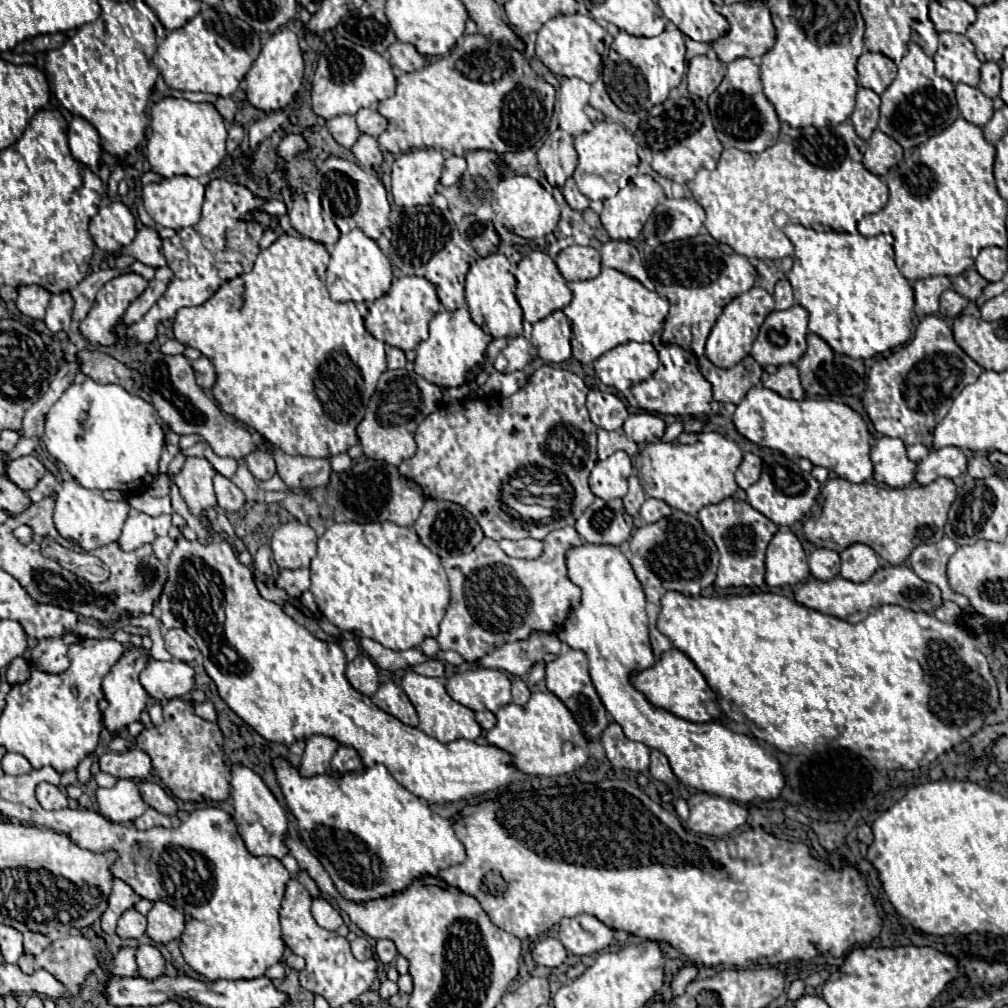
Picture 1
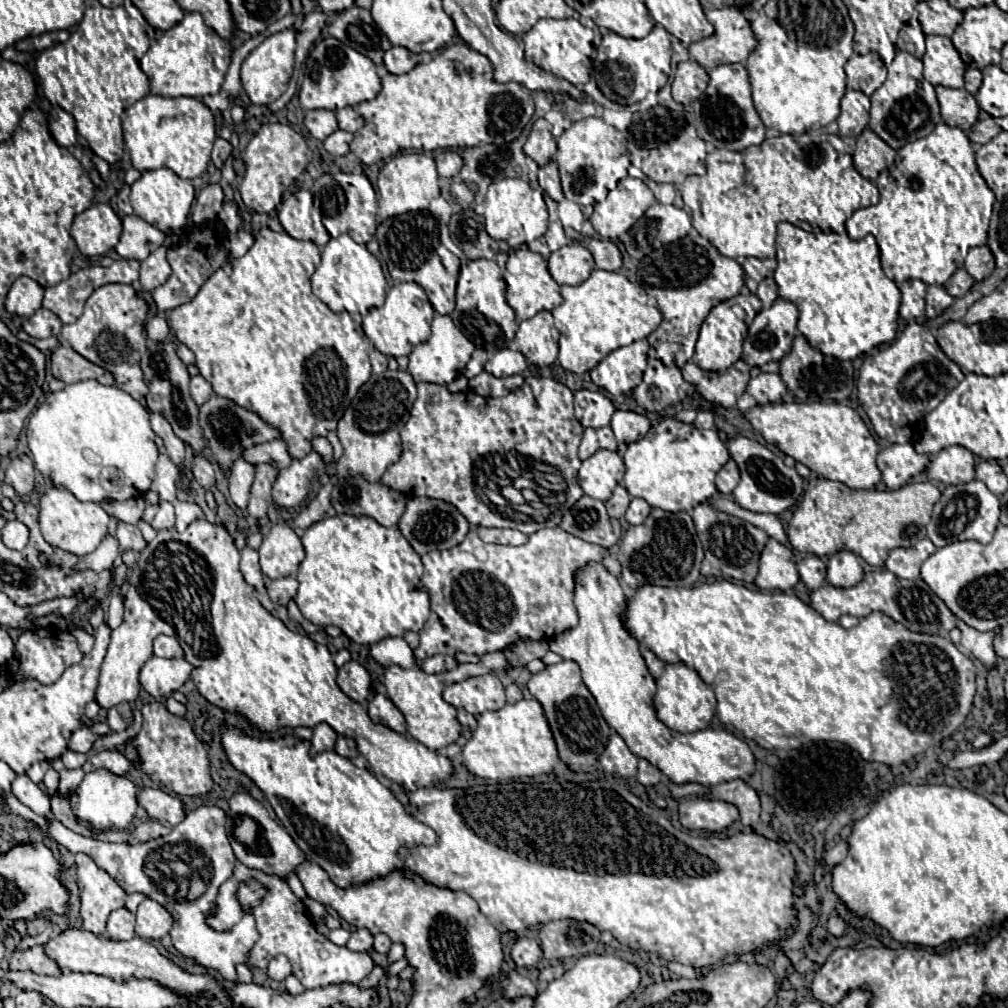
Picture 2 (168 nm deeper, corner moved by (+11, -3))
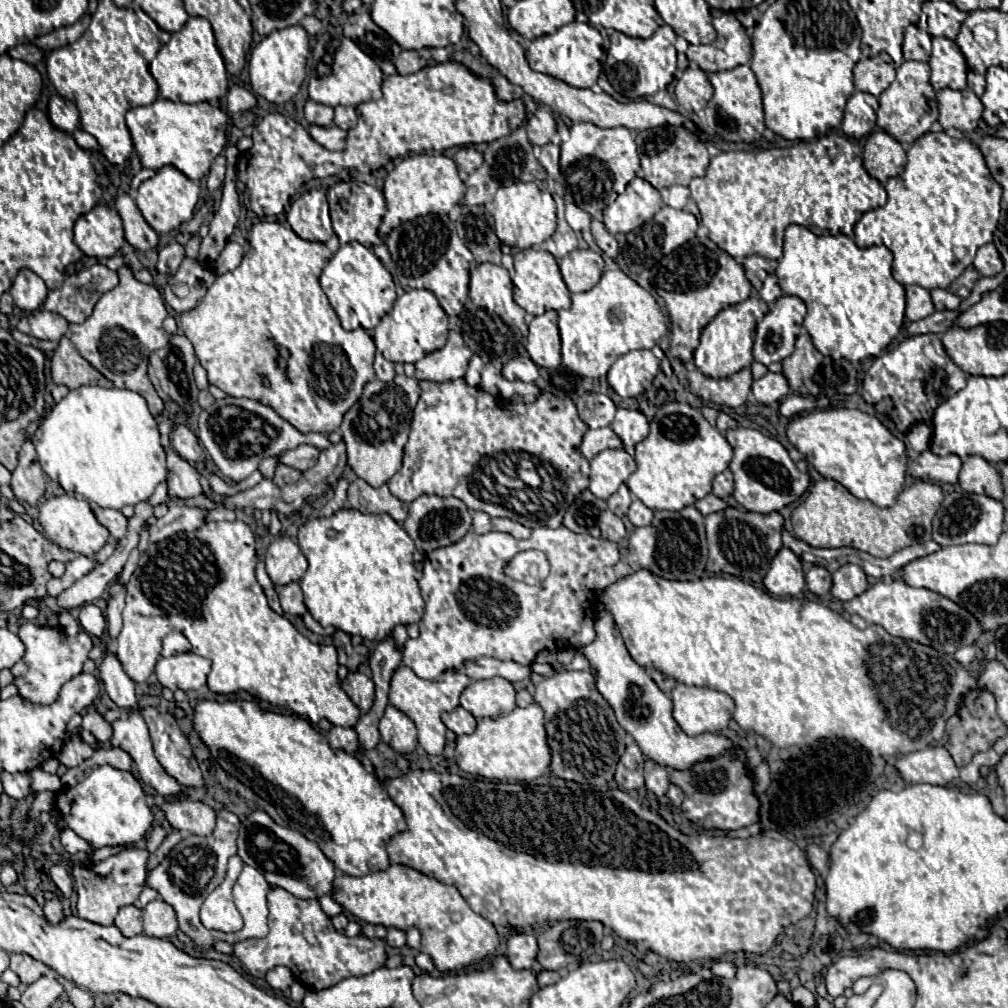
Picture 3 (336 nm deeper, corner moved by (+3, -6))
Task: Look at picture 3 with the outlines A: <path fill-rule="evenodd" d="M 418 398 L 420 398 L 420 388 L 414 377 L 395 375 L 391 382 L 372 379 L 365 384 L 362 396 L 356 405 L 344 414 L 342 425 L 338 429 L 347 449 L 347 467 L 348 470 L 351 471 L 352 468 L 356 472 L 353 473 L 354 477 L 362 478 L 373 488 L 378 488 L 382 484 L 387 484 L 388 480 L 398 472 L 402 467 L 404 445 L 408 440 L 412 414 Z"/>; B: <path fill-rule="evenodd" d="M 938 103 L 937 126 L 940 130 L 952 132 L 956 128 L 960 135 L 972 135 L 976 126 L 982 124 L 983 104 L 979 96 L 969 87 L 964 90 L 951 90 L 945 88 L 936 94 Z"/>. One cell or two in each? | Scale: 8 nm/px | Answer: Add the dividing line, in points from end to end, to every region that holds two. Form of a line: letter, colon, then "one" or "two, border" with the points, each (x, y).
A: one
B: one

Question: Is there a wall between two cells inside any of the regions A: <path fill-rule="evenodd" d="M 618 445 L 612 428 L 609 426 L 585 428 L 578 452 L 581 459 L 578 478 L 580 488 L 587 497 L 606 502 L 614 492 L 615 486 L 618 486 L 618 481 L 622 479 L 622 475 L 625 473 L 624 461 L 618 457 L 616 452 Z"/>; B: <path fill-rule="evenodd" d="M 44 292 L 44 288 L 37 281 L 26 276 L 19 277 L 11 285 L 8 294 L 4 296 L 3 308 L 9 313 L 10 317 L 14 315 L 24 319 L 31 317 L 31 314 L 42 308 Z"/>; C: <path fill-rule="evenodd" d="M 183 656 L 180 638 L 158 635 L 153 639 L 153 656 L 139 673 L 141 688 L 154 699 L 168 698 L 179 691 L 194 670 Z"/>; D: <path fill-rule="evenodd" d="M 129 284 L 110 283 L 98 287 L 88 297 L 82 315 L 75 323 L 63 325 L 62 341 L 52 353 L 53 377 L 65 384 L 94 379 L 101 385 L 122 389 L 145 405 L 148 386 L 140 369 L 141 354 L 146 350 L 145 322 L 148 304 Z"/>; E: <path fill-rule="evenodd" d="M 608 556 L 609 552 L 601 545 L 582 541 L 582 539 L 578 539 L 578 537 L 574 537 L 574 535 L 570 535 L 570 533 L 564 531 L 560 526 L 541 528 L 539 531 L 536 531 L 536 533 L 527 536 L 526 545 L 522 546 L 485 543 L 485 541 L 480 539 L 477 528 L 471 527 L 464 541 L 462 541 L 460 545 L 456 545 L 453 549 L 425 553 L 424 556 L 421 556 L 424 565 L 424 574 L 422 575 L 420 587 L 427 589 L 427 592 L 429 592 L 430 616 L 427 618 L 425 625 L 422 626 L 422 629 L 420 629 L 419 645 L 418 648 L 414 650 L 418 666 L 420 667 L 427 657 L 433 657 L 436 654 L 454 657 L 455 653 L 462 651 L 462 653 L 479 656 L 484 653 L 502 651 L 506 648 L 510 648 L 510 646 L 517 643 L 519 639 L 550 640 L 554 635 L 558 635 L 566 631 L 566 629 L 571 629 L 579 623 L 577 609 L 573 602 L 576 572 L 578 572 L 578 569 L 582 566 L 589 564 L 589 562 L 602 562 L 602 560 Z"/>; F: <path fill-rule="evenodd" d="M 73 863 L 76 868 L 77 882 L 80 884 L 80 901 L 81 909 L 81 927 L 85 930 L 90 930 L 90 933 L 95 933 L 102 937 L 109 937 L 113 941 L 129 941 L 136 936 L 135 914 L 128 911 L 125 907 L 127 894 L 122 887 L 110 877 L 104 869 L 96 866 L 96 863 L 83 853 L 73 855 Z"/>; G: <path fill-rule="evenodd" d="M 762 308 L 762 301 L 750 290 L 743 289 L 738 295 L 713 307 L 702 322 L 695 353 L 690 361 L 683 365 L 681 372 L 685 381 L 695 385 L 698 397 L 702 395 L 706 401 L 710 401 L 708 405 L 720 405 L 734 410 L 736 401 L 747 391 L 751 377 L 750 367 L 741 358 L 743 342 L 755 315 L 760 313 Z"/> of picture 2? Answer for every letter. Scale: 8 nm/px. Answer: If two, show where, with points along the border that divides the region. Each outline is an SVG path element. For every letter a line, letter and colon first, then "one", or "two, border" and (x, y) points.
A: two, border (615, 452), (606, 448), (599, 448), (581, 461)
B: one
C: two, border (153, 656), (165, 658), (182, 657)
D: two, border (63, 342), (68, 343), (84, 357), (105, 368), (113, 376), (115, 385)
E: one
F: two, border (124, 906), (116, 908), (107, 917), (105, 935)
G: two, border (740, 357), (721, 371), (704, 370), (690, 360)

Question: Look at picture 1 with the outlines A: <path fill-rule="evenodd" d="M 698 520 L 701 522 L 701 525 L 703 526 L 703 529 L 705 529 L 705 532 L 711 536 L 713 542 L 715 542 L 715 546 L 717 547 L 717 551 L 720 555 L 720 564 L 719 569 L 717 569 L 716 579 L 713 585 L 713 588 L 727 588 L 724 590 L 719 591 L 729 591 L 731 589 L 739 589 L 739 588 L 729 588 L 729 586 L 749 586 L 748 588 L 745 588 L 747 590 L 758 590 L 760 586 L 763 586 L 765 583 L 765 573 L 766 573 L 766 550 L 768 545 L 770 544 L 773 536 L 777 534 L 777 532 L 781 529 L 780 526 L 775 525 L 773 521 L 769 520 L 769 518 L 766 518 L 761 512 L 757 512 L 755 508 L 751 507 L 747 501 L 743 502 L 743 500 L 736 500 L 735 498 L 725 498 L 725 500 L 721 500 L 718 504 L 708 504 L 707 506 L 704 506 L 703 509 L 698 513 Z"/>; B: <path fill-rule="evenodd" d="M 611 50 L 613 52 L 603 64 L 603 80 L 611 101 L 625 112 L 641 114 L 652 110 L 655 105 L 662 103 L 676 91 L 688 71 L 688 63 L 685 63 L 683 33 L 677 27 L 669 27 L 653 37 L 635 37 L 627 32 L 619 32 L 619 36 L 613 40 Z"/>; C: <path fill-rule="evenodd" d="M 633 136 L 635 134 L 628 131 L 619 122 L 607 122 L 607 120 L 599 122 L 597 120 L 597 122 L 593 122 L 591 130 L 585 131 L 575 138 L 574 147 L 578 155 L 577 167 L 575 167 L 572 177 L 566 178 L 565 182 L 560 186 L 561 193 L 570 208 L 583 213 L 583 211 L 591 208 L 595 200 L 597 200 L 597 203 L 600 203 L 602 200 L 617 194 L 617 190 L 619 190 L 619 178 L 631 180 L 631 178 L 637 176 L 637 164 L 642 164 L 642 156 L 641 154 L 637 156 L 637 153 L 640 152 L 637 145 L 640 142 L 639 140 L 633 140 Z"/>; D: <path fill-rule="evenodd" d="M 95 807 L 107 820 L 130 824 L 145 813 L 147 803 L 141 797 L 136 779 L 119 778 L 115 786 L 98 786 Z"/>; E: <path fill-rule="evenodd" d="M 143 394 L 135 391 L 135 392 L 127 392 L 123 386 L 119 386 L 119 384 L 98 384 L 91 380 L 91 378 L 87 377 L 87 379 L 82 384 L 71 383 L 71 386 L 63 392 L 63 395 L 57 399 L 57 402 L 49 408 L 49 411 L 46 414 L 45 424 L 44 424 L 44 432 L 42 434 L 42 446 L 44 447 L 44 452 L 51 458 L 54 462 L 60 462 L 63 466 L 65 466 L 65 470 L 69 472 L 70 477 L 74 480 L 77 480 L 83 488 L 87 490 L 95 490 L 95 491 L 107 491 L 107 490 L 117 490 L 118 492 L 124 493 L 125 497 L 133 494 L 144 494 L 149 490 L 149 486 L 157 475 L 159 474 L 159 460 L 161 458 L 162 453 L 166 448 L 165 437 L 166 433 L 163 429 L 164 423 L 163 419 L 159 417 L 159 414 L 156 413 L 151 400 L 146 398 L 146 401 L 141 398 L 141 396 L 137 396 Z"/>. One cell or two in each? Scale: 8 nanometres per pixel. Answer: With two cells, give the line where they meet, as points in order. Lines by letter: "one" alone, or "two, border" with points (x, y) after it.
A: one
B: one
C: two, border (572, 177), (576, 187), (592, 202)
D: one
E: one

